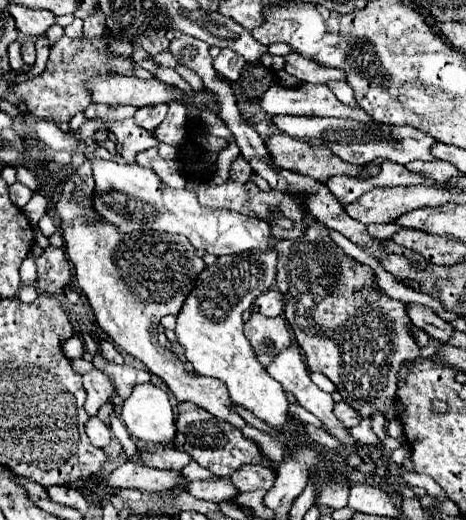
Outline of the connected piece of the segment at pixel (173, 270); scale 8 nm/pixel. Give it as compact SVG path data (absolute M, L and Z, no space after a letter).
M78 217L70 223L60 223L66 243L66 255L74 265L76 285L86 293L98 325L112 337L114 345L132 357L140 359L148 371L158 375L178 401L192 401L198 407L210 411L214 417L228 421L242 429L246 421L232 411L232 403L226 385L212 377L190 375L184 363L178 361L166 347L160 347L154 331L164 315L176 315L188 289L196 283L196 273L204 269L204 261L194 255L194 249L186 237L170 233L116 233L106 221L90 221Z

